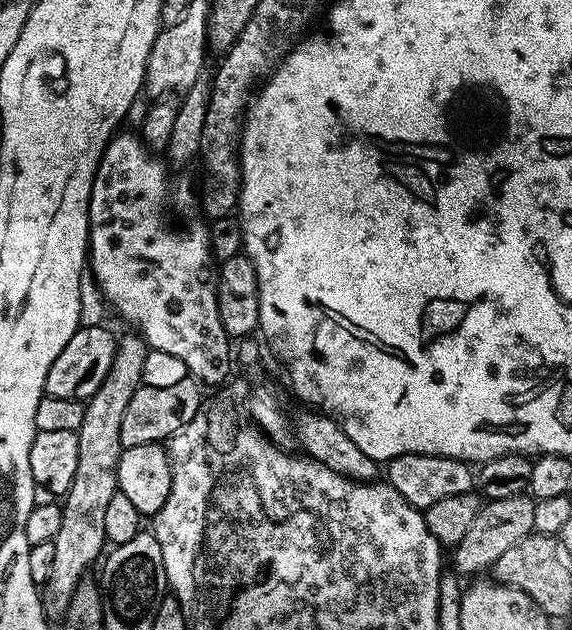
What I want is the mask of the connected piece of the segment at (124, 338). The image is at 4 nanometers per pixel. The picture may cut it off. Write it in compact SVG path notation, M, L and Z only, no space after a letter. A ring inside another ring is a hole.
M134 331L126 332L130 333L118 337L116 355L104 383L100 383L96 395L85 402L84 423L80 423L77 431L80 456L76 458L76 475L61 502L60 531L53 540L56 559L52 559L52 571L44 586L44 605L51 614L65 614L76 587L87 576L86 568L103 556L108 545L104 535L104 518L108 516L108 502L118 492L118 468L123 451L120 422L124 420L128 403L132 403L132 395L136 395L143 384L144 359L148 352L143 337Z

